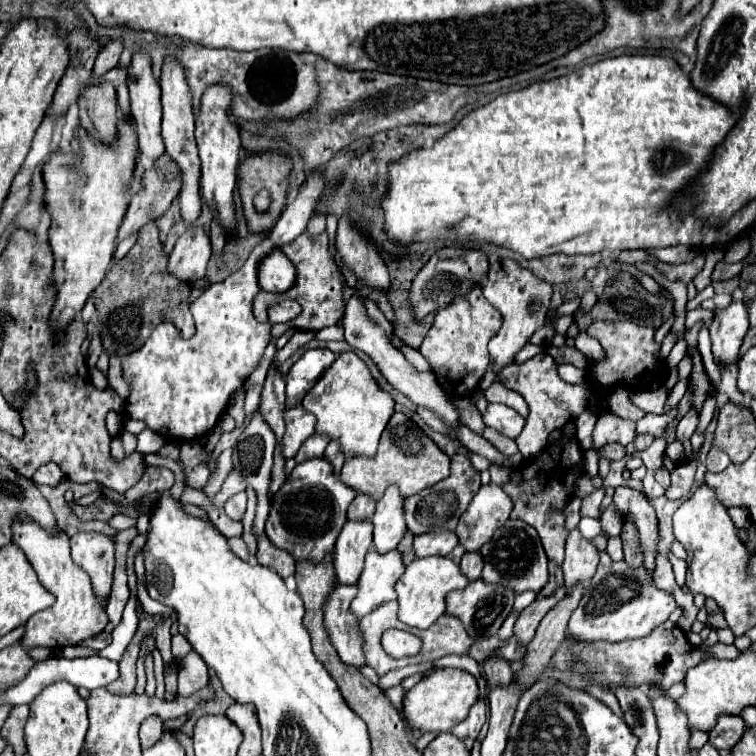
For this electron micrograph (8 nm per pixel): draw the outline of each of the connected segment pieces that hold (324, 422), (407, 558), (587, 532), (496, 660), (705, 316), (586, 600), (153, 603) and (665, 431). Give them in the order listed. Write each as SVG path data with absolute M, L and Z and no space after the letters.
M353 351L341 353L303 399L303 407L317 417L317 433L327 433L331 439L339 439L345 455L367 457L377 453L381 433L393 415L393 405L393 397L377 385L365 361Z
M407 531L405 537L401 539L401 543L397 545L397 551L403 555L403 561L405 563L411 563L415 559L415 553L413 553L413 537L415 535L411 531Z
M581 519L579 529L581 529L583 537L587 537L587 539L593 539L595 535L605 535L605 531L601 529L601 523L597 519Z
M501 655L487 657L487 659L485 659L481 665L483 665L485 675L489 677L489 685L491 685L491 687L511 683L511 679L513 679L511 665L509 665L509 661L507 661L507 659L503 659Z
M696 308L694 310L691 310L686 314L685 330L688 331L700 321L705 321L705 323L711 323L711 317L713 317L713 311L705 310L702 308Z
M601 553L593 583L585 589L585 595L569 619L569 639L581 641L623 641L637 639L651 633L657 625L669 619L675 611L675 599L667 591L655 589L651 573L645 567L629 567L625 561L613 561L607 553Z
M137 578L137 587L138 587L138 598L143 606L143 610L148 614L165 614L170 617L172 622L177 621L177 614L174 609L167 607L156 600L153 600L149 597L145 587L143 586L140 579Z
M678 407L663 415L646 413L643 418L636 422L636 431L638 434L651 434L655 438L666 437L667 443L672 443L676 430L676 426L673 423L678 413Z

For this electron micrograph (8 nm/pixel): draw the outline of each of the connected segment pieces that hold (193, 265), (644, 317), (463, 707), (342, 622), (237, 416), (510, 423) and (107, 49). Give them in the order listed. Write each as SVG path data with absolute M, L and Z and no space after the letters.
M189 227L169 255L169 271L181 281L195 283L203 277L211 257L211 241L203 227Z
M619 273L615 275L615 279L611 279L603 293L599 295L597 303L591 307L591 311L581 311L577 309L575 311L575 319L577 319L577 325L579 329L587 329L593 319L605 319L605 321L621 321L621 319L631 319L633 323L647 323L649 327L657 329L665 319L669 319L673 313L673 303L667 301L665 297L659 297L659 295L651 295L649 291L645 291L641 287L641 283L637 279L633 279L633 273Z
M435 669L431 675L421 679L411 691L405 695L405 721L411 729L419 729L423 733L445 733L451 731L455 723L461 723L467 717L467 711L471 705L479 699L479 687L477 679L463 669Z
M339 583L327 597L325 603L325 627L329 629L331 641L343 663L353 667L365 665L363 633L359 619L351 611L351 601L357 595L357 585Z
M244 385L240 387L232 396L227 413L232 416L236 422L236 427L240 427L245 419L244 401L246 389Z
M489 403L487 411L483 413L483 421L487 427L497 429L499 433L515 439L515 435L519 435L519 431L523 429L525 419L511 407L501 405L501 403Z
M117 37L117 39L109 41L109 43L101 49L101 53L99 53L97 61L95 61L93 77L99 77L99 75L107 73L109 69L113 69L113 67L119 63L121 51L123 51L123 39L121 39L121 37Z

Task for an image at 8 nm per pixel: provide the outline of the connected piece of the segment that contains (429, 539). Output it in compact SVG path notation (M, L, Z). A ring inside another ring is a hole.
M429 531L415 537L415 553L417 557L431 555L449 555L459 543L455 531Z

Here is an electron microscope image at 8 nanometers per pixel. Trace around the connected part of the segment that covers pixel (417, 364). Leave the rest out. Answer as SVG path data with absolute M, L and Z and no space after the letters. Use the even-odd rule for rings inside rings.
M403 345L403 347L401 347L401 353L405 355L405 359L407 359L415 369L419 369L419 371L429 371L429 369L427 369L429 363L425 361L425 357L423 357L419 351L415 351L415 349Z

